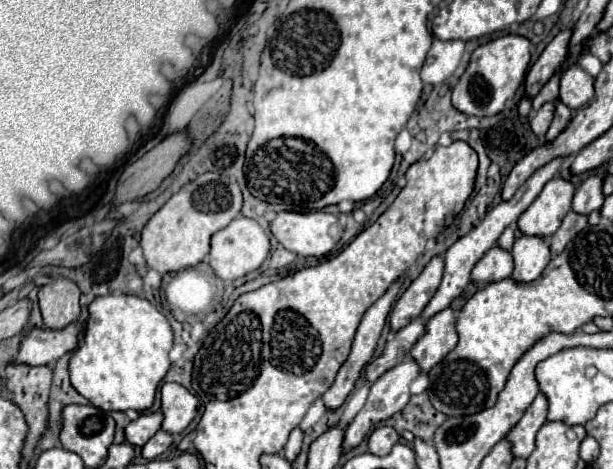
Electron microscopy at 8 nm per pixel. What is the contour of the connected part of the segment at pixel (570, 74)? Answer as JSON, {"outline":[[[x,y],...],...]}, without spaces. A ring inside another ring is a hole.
{"outline":[[[571,65],[563,71],[559,99],[569,109],[575,111],[593,99],[593,77],[589,77],[591,75],[587,75],[579,65]]]}

